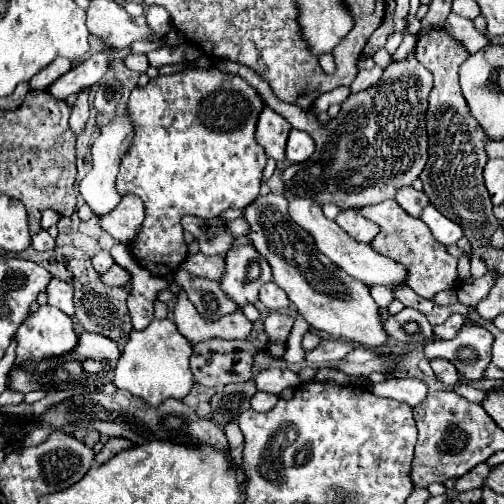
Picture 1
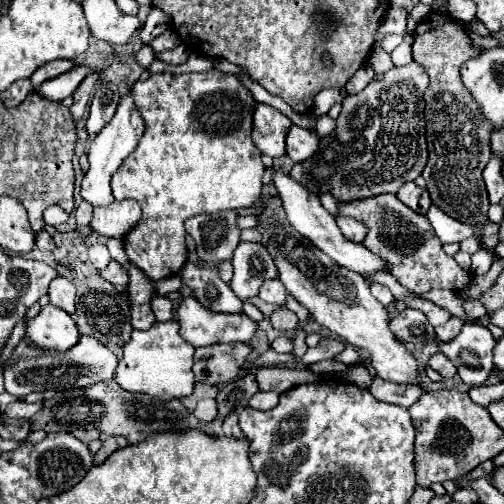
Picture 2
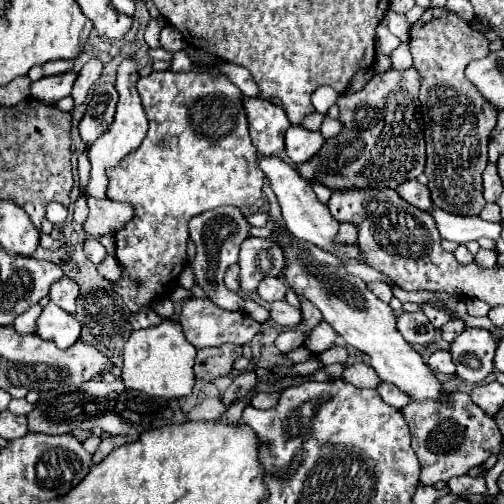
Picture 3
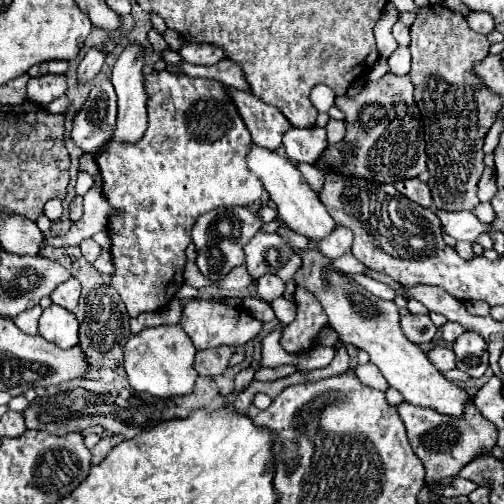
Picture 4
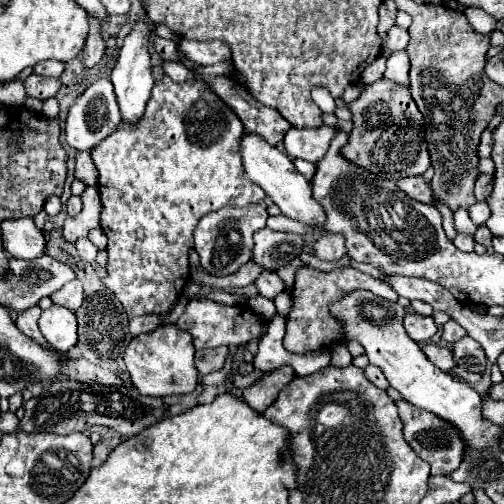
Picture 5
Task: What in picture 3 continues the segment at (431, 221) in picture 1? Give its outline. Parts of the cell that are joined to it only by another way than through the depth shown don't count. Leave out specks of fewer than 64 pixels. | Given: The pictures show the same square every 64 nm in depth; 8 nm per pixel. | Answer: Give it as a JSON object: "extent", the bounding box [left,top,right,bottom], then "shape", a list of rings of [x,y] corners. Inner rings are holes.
{"extent":[432,208,500,244],"shape":[[[434,208],[432,218],[436,222],[436,228],[442,236],[442,240],[452,240],[456,244],[464,244],[470,240],[478,240],[482,236],[498,240],[500,238],[500,224],[486,222],[476,216],[454,216],[450,212]]]}

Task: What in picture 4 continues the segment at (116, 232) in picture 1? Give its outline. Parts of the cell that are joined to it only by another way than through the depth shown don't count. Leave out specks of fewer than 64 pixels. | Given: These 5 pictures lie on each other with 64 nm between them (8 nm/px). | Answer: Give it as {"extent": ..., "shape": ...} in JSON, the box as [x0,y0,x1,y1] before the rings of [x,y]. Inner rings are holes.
{"extent":[46,188,114,246],"shape":[[[90,188],[83,198],[82,220],[74,222],[66,236],[48,238],[46,246],[74,246],[80,244],[84,238],[92,238],[96,232],[108,230],[108,222],[114,216],[114,208],[108,204],[104,194],[96,192],[96,188]]]}

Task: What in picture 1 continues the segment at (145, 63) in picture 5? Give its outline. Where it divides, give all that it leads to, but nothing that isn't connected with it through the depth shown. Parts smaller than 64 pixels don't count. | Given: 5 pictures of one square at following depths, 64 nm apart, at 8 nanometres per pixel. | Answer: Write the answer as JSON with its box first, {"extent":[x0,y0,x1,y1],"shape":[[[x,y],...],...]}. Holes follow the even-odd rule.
{"extent":[78,112,132,216],"shape":[[[122,112],[122,114],[118,114],[118,116],[114,118],[112,124],[104,126],[104,128],[100,130],[98,138],[96,138],[94,144],[92,144],[92,170],[90,170],[90,172],[84,176],[84,180],[78,184],[78,190],[80,190],[82,198],[84,198],[84,202],[92,208],[92,212],[94,212],[96,216],[104,216],[104,214],[112,212],[112,210],[120,204],[120,200],[122,200],[122,196],[120,196],[118,190],[116,190],[114,180],[116,180],[116,174],[118,174],[120,158],[122,158],[124,150],[128,150],[130,140],[132,140],[132,122],[128,120],[126,112]]]}

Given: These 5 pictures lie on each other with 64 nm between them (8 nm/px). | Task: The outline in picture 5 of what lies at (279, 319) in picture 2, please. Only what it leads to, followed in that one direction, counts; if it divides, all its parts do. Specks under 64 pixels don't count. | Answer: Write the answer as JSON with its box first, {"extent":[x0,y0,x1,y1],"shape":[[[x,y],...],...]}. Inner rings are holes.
{"extent":[274,292,292,318],"shape":[[[282,292],[280,296],[276,296],[274,298],[274,304],[276,304],[278,314],[284,316],[284,318],[288,318],[288,314],[292,310],[292,296],[290,296],[290,292]]]}

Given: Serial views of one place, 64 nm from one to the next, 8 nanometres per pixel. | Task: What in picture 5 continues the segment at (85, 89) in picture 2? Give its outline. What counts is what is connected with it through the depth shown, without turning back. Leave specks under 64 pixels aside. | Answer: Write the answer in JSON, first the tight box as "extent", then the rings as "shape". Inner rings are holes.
{"extent":[82,18,106,70],"shape":[[[90,18],[90,34],[82,54],[84,54],[84,60],[82,60],[84,70],[92,70],[94,66],[98,66],[106,54],[106,44],[102,42],[102,36],[100,36],[100,20],[96,18]]]}

